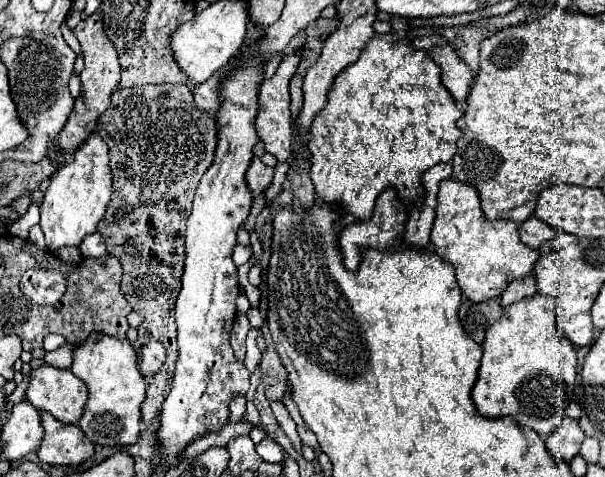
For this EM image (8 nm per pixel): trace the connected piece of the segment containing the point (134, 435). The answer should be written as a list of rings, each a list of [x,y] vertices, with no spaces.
[[[91,333],[85,345],[73,351],[71,371],[87,385],[89,399],[79,419],[79,427],[87,439],[103,447],[125,447],[139,439],[141,403],[145,399],[145,381],[137,369],[137,353],[127,339]]]

